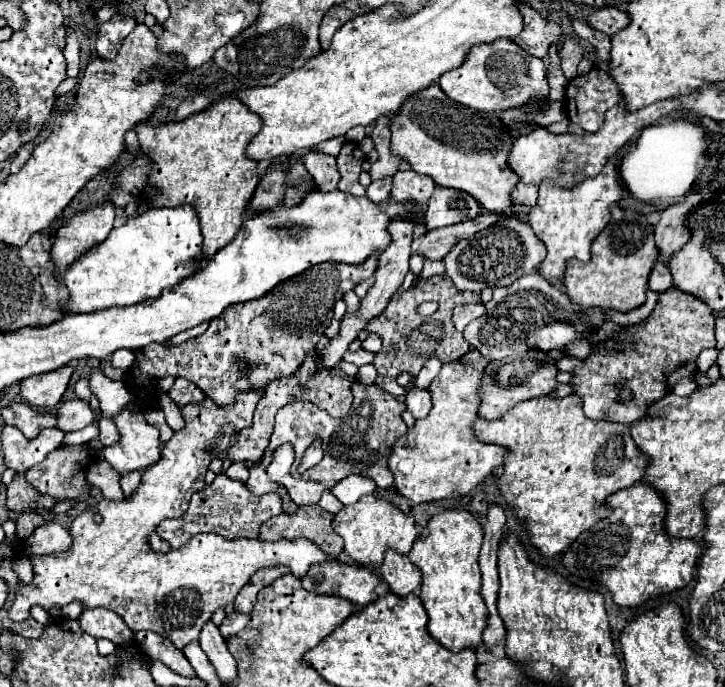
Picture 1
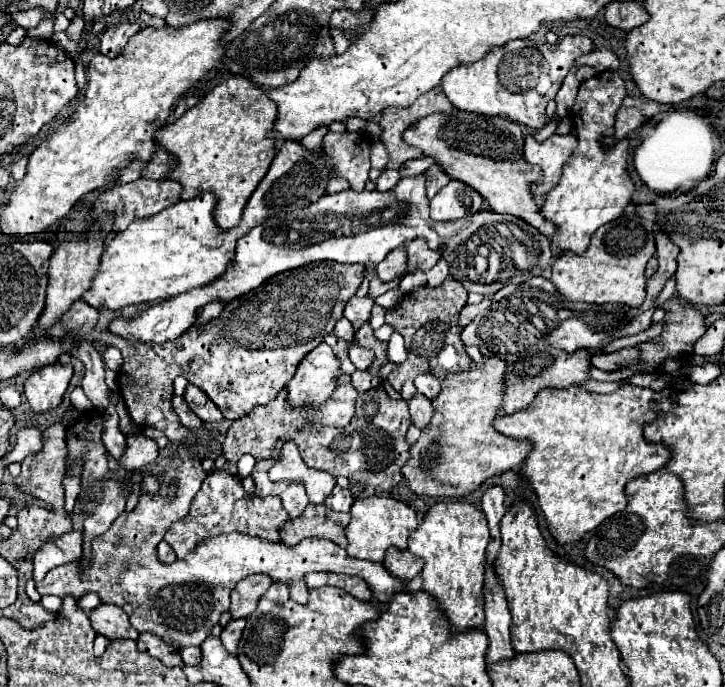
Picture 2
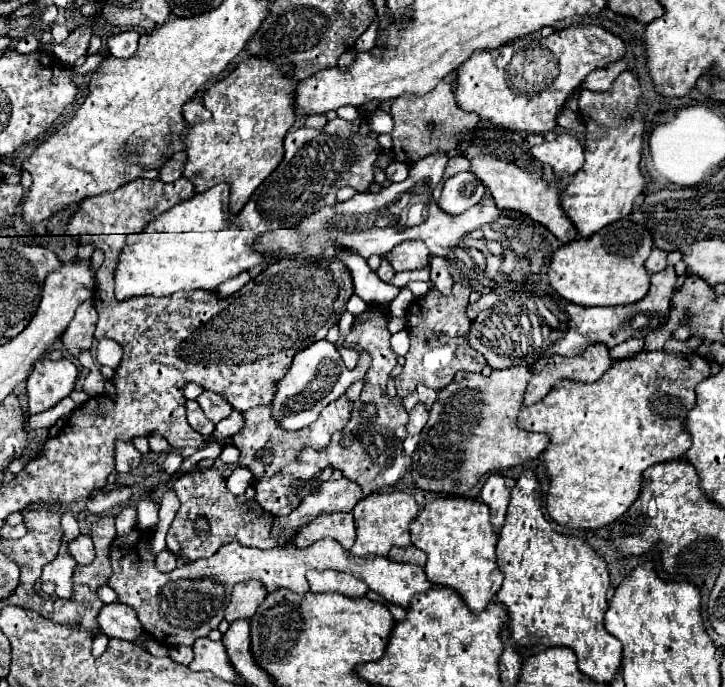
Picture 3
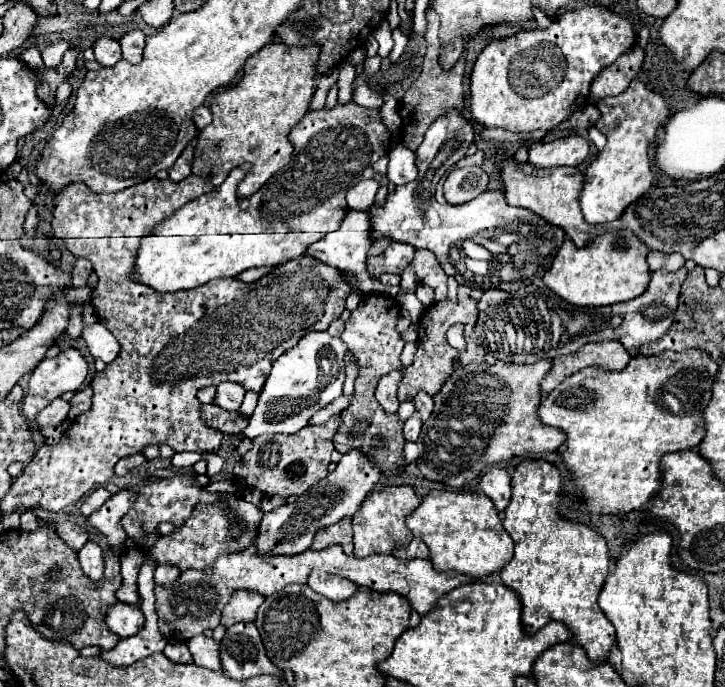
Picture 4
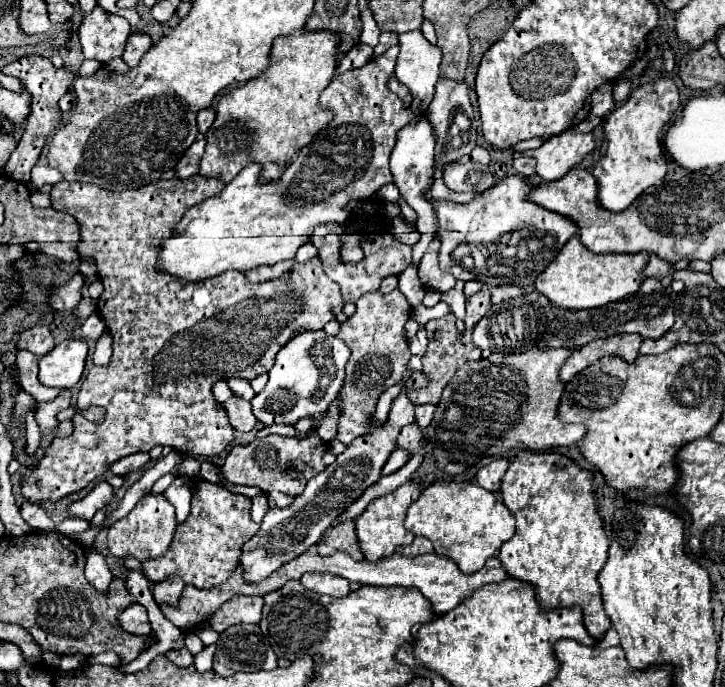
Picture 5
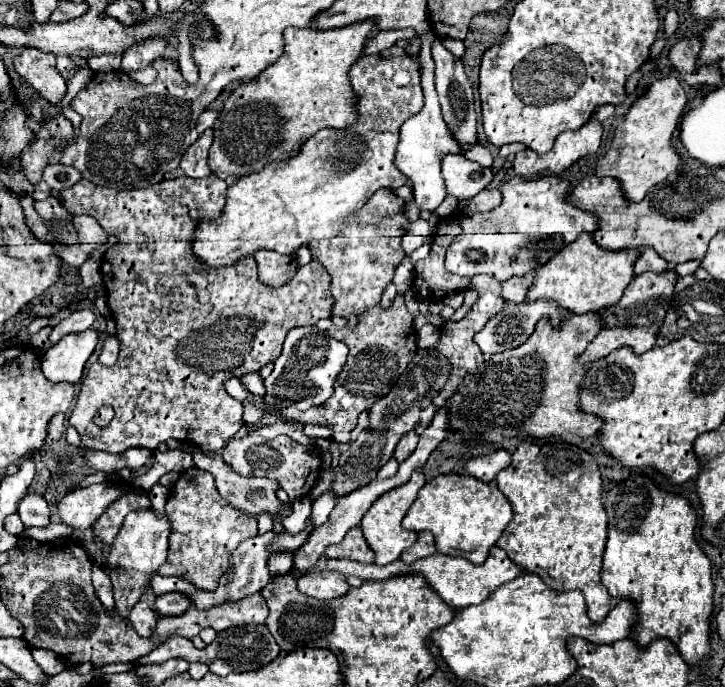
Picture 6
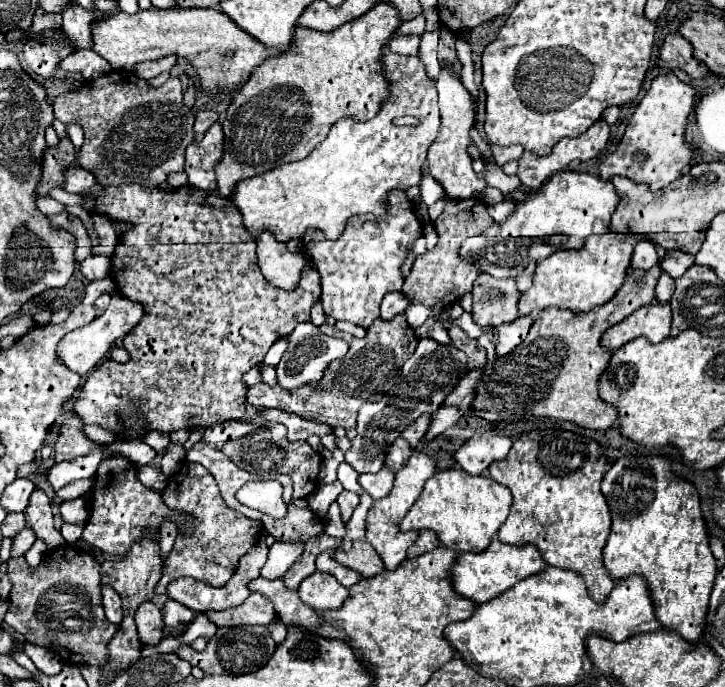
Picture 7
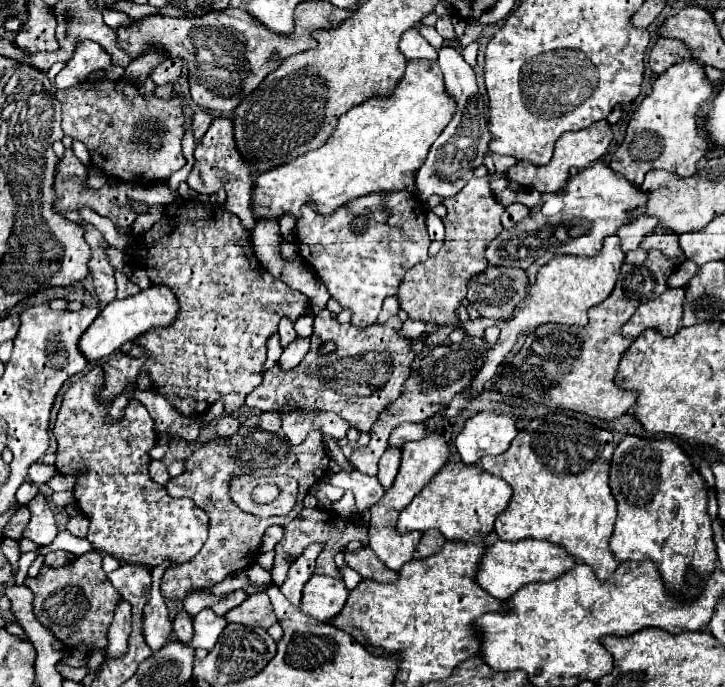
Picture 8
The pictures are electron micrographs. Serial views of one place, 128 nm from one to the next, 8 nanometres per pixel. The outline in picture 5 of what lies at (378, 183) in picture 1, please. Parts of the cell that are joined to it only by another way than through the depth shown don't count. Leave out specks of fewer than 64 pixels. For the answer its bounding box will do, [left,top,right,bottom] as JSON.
[390,116,438,234]

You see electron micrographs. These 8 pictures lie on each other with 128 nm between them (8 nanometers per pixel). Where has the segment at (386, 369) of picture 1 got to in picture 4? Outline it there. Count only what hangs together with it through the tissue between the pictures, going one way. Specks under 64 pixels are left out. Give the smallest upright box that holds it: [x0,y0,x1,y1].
[398,286,486,400]

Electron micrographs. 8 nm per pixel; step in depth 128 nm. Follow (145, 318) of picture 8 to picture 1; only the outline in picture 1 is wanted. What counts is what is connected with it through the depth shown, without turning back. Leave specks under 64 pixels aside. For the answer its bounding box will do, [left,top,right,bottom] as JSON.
[20,366,72,410]

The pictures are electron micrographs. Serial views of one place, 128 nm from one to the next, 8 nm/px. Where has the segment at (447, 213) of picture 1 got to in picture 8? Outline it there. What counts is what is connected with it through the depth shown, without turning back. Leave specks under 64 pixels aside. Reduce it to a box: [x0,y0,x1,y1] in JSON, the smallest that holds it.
[414,46,492,200]

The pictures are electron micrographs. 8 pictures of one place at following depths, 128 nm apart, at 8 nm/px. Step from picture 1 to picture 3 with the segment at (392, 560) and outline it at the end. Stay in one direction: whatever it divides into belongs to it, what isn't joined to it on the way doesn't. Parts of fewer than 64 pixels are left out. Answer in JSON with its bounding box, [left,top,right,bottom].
[388,546,426,566]

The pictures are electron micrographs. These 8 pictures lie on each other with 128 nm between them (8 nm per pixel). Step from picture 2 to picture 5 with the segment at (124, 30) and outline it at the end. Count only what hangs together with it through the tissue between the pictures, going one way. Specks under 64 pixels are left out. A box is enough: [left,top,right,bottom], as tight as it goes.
[122,34,152,66]

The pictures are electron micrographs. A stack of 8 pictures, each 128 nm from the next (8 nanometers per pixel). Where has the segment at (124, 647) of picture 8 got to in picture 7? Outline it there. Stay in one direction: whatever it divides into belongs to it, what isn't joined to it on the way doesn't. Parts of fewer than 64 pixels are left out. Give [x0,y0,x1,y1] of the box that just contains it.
[102,586,122,626]

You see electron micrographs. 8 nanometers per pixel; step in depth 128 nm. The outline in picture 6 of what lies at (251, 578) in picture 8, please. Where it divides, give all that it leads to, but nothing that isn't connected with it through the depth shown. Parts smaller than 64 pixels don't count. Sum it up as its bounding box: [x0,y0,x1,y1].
[268,496,312,576]

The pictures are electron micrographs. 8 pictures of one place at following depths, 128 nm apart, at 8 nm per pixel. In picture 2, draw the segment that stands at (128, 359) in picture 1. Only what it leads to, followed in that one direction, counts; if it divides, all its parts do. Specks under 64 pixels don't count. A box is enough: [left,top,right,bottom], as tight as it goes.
[104,348,122,372]

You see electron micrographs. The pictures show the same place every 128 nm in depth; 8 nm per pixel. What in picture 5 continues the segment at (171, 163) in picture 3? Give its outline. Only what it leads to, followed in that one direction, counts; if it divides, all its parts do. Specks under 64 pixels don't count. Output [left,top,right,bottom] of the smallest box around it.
[176,138,206,180]

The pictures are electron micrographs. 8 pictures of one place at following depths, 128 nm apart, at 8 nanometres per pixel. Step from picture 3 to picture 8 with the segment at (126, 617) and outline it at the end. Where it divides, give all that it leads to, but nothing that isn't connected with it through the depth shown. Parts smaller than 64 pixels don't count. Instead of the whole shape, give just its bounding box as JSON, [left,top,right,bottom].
[144,564,172,652]

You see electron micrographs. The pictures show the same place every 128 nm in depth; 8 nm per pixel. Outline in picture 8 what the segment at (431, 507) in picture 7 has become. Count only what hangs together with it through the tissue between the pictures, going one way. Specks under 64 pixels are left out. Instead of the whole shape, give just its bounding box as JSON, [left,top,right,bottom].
[398,462,512,542]

